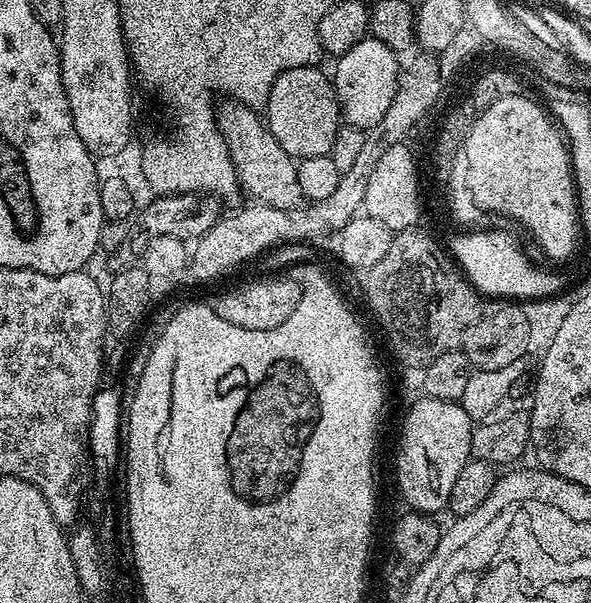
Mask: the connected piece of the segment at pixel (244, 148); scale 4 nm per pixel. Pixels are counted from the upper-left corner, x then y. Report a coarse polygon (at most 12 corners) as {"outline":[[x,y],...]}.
{"outline":[[238,102],[217,127],[240,185],[273,210],[304,207],[296,161]]}

